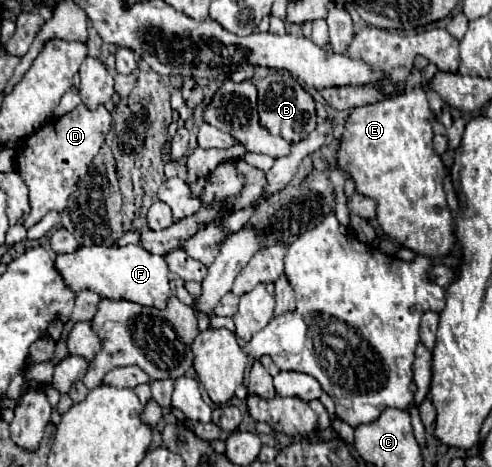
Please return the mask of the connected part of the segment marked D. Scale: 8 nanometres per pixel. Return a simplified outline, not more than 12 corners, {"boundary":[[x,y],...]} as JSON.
{"boundary":[[78,104],[16,150],[26,228],[62,212],[112,126]]}

